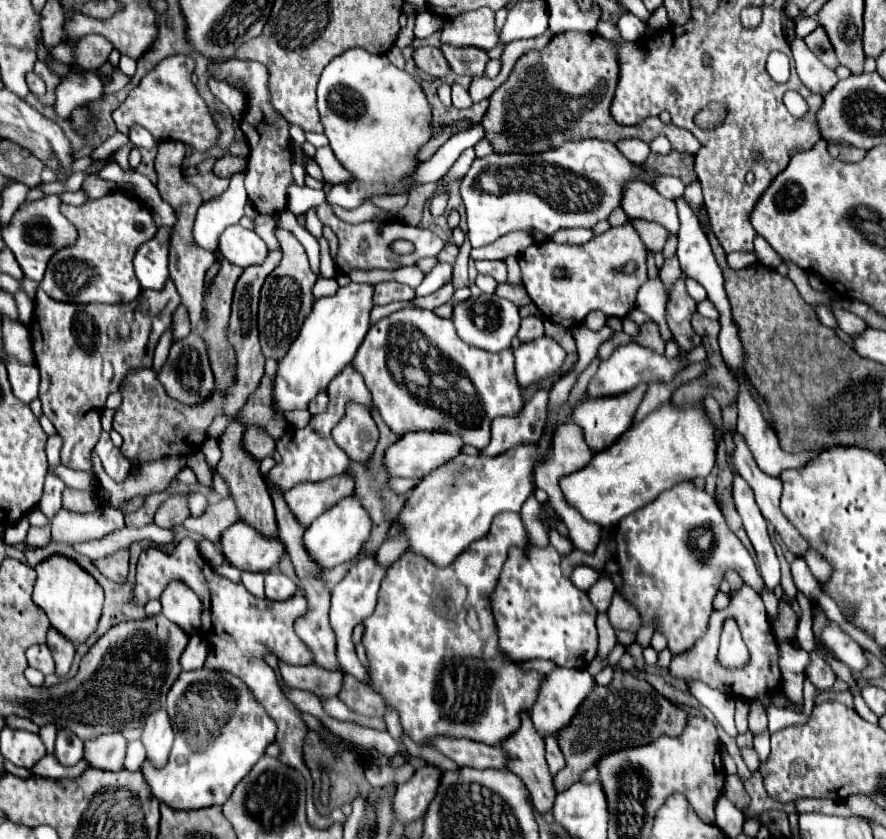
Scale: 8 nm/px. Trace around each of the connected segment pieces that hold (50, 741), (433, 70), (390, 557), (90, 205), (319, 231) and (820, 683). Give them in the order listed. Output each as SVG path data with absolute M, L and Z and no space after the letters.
M48 724L48 726L42 726L40 732L38 732L40 738L42 738L42 742L44 742L44 746L46 746L46 750L48 750L50 754L54 752L54 738L56 738L56 732L58 732L56 726L50 726L50 724Z
M434 46L416 48L414 50L414 62L420 70L424 70L426 74L430 74L434 78L440 78L440 80L444 80L452 72L452 68L450 68L448 60L444 58L442 50L434 48Z
M386 538L384 544L378 548L376 552L376 562L384 568L388 568L392 562L396 562L400 558L400 554L406 552L406 542L402 542L402 538Z
M114 192L114 194L106 194L104 198L98 200L90 200L82 206L70 206L70 204L62 204L60 206L62 214L74 222L74 226L78 226L78 242L76 246L70 246L66 250L60 250L58 254L54 254L54 258L50 260L46 274L40 282L40 288L54 300L64 300L64 302L76 302L76 304L88 304L88 302L104 302L104 304L116 304L116 302L130 302L138 296L140 292L140 282L134 276L134 268L132 268L132 256L134 250L142 244L148 242L154 234L156 234L156 226L152 222L150 210L148 206L142 202L138 202L136 198L122 194L122 192Z
M316 207L311 208L307 212L306 216L307 216L306 229L316 239L320 238L320 236L323 235L324 225L322 224L322 222L320 221L316 214Z
M810 652L810 656L812 656L812 662L810 662L810 666L806 668L806 676L810 678L810 682L812 682L816 688L830 690L830 688L834 686L836 674L832 672L832 668L826 664L826 660L824 660L818 652Z

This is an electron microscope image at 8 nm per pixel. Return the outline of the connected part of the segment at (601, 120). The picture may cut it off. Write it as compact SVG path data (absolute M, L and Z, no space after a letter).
M562 32L552 36L546 48L526 52L514 64L508 80L494 90L488 98L490 106L482 118L482 126L486 132L488 142L492 144L496 154L540 154L548 152L550 148L558 148L568 140L580 138L598 138L606 142L618 142L622 138L639 138L644 142L652 142L656 136L666 136L674 150L692 152L696 154L700 142L692 132L680 128L676 124L664 124L660 118L648 118L636 126L620 126L610 116L608 108L608 88L616 88L620 80L620 60L618 60L618 46L614 40L604 40L596 32L582 34L582 32Z

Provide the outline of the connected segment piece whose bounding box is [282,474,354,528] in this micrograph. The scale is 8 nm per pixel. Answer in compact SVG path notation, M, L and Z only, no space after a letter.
M346 474L328 478L326 482L306 482L286 490L284 502L304 528L314 522L320 514L330 510L338 500L350 496L354 490L354 480Z

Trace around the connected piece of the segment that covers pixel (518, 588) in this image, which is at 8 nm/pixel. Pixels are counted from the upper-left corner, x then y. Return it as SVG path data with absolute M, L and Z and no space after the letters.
M530 544L530 550L510 550L504 570L500 574L500 582L492 594L492 612L498 626L500 648L514 662L526 662L534 658L554 660L564 668L584 670L596 656L598 640L596 640L596 608L590 604L588 594L576 588L568 578L560 572L560 554L552 548L538 548Z

